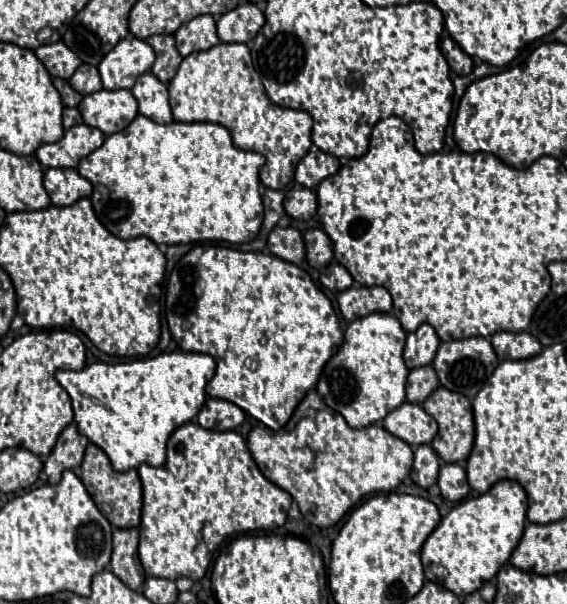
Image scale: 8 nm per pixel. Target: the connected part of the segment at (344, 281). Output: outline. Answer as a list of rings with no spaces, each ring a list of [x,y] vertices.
[[[339,263],[327,265],[327,269],[321,273],[319,281],[321,281],[321,285],[325,285],[331,291],[345,291],[345,289],[349,289],[353,285],[353,277]]]

